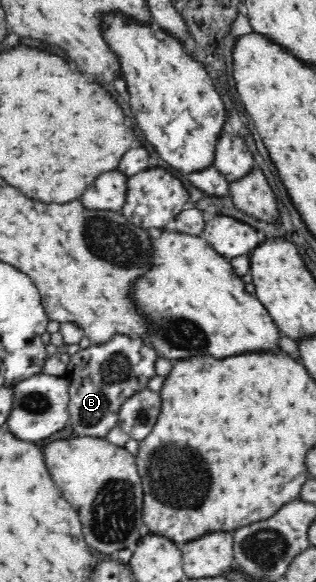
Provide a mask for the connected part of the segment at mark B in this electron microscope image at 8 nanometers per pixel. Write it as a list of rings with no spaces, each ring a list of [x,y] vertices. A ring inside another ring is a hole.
[[[115,335],[109,344],[92,345],[75,352],[63,375],[70,384],[68,426],[71,431],[75,432],[78,438],[106,438],[109,431],[120,423],[123,403],[138,392],[149,388],[149,381],[157,375],[157,360],[156,350],[147,345],[143,339],[123,335]]]

